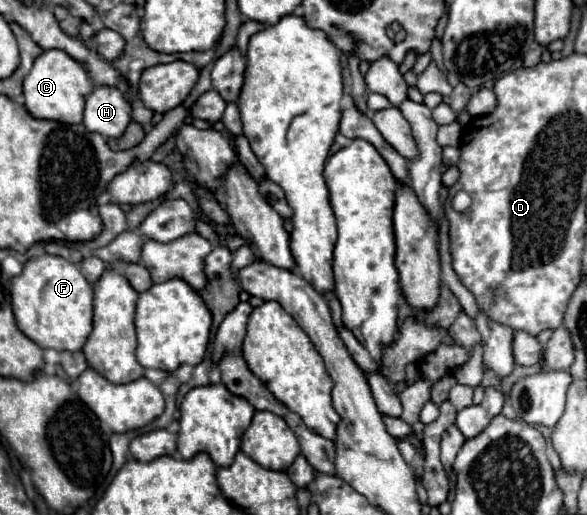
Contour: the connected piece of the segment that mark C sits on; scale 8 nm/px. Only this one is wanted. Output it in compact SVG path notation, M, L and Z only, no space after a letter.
M48 49L38 61L34 61L32 71L24 81L24 97L26 109L36 119L54 119L62 123L82 123L86 97L92 93L94 83L86 73L86 67L80 61L74 61L66 51Z

